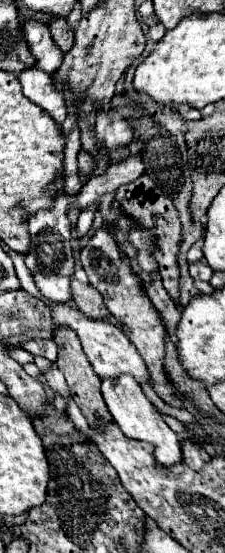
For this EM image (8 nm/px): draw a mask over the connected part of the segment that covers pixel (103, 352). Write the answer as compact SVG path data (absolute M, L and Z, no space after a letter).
M50 304L50 310L52 310L54 326L70 326L78 334L84 354L86 354L88 362L92 364L96 376L116 378L120 374L130 374L136 378L138 384L150 384L150 374L148 374L148 368L146 368L142 356L138 354L138 350L130 344L130 340L124 336L124 332L118 326L114 326L110 322L86 318L84 314L80 314L80 310L76 310L68 304Z

